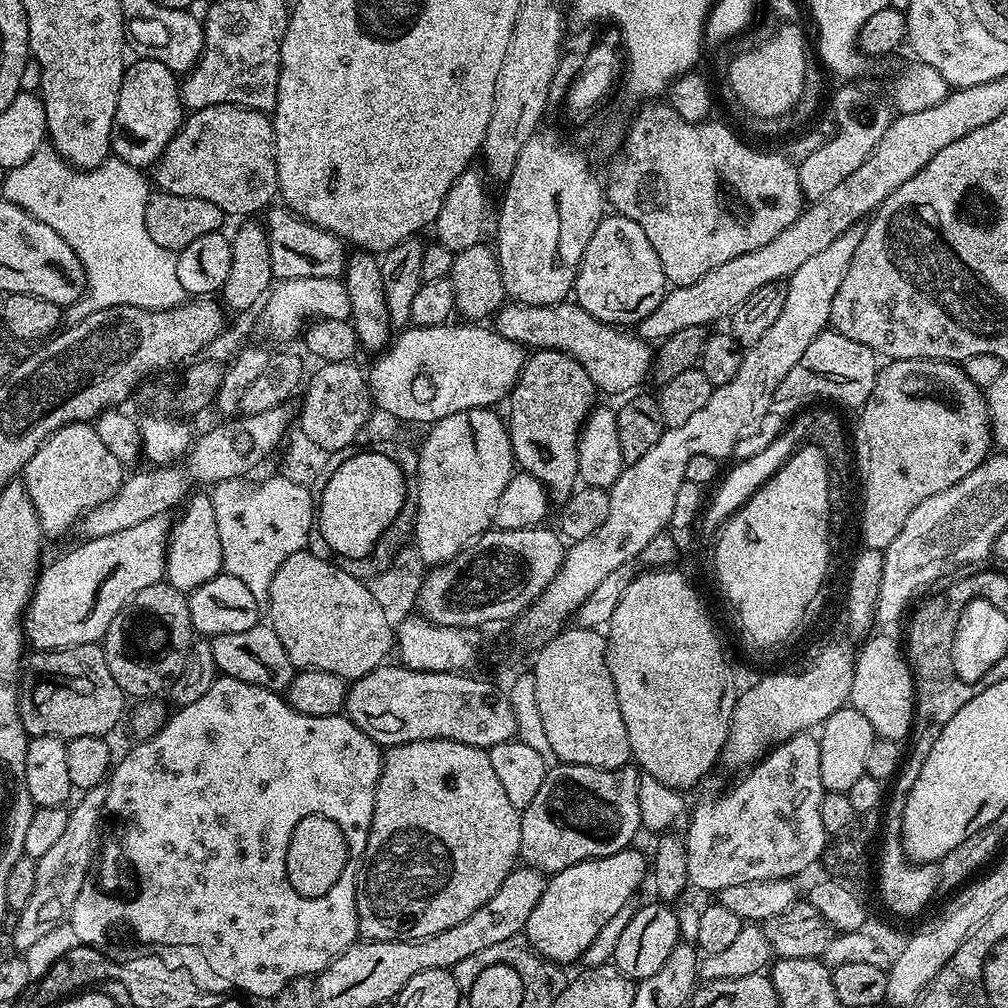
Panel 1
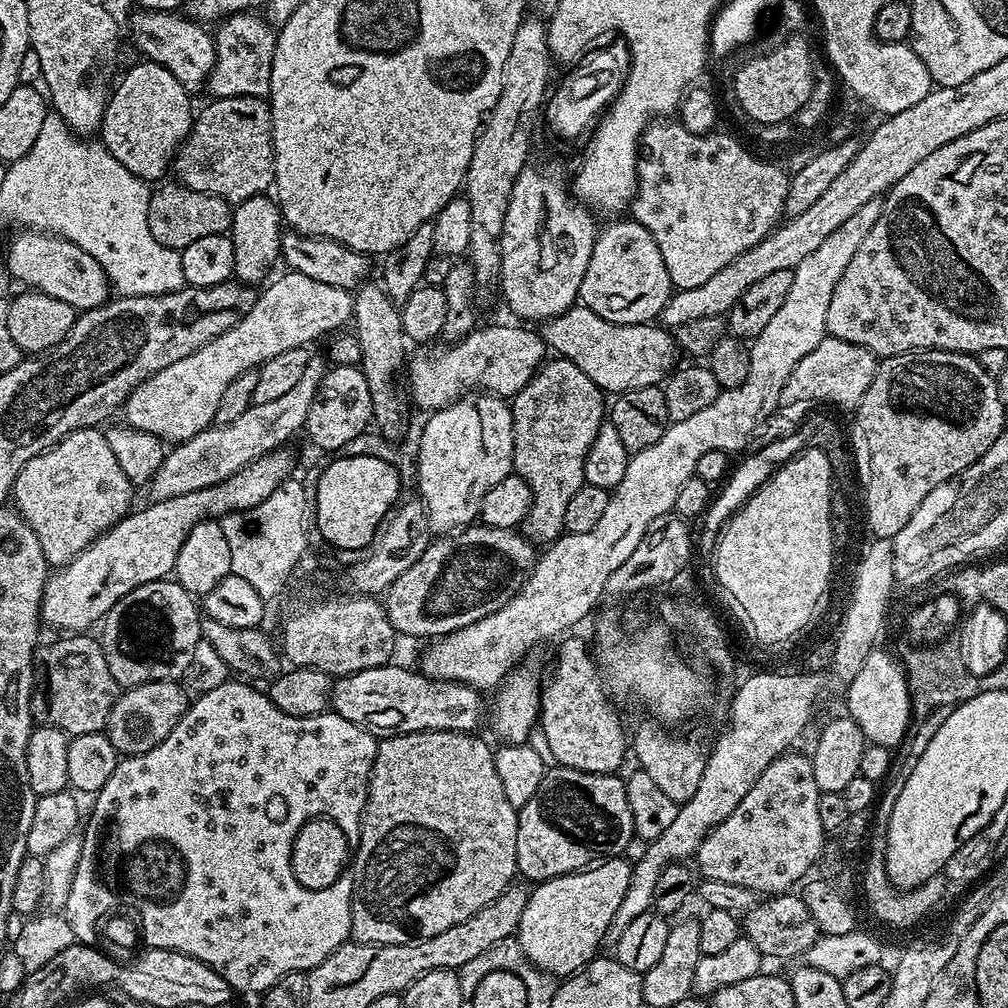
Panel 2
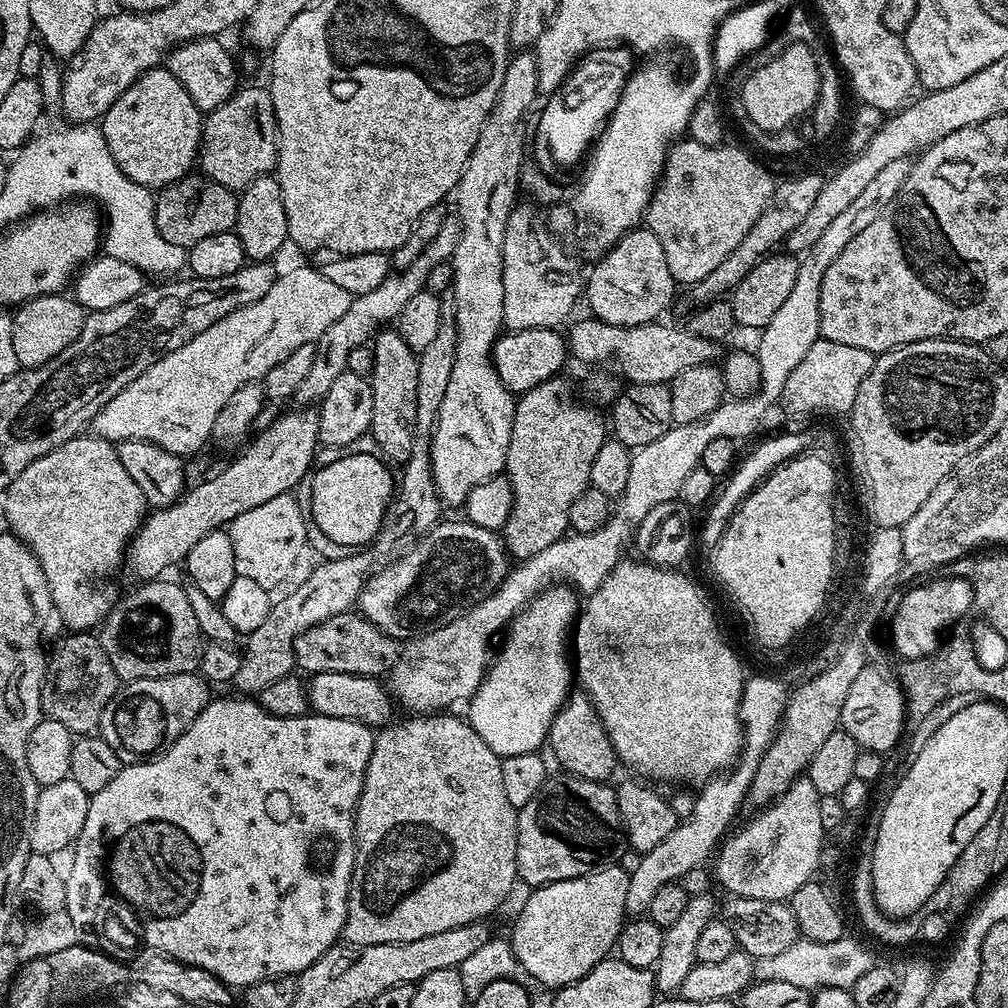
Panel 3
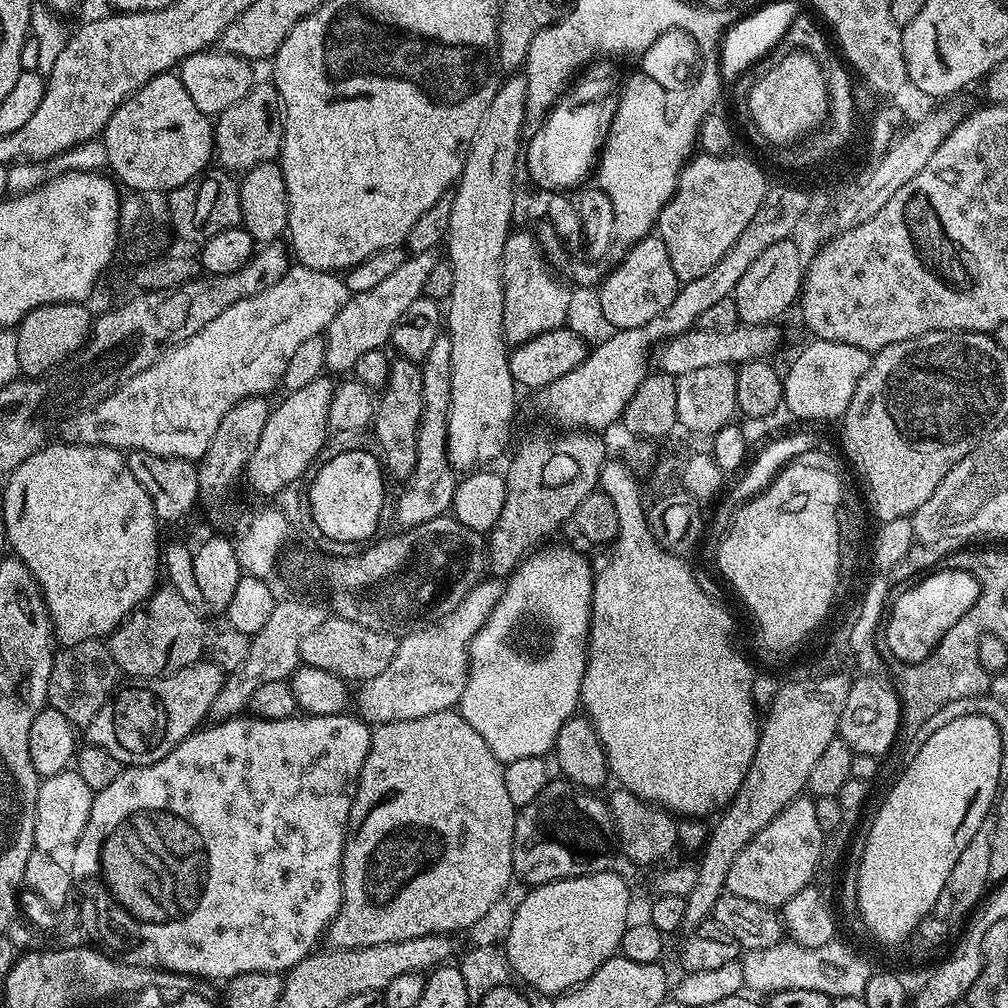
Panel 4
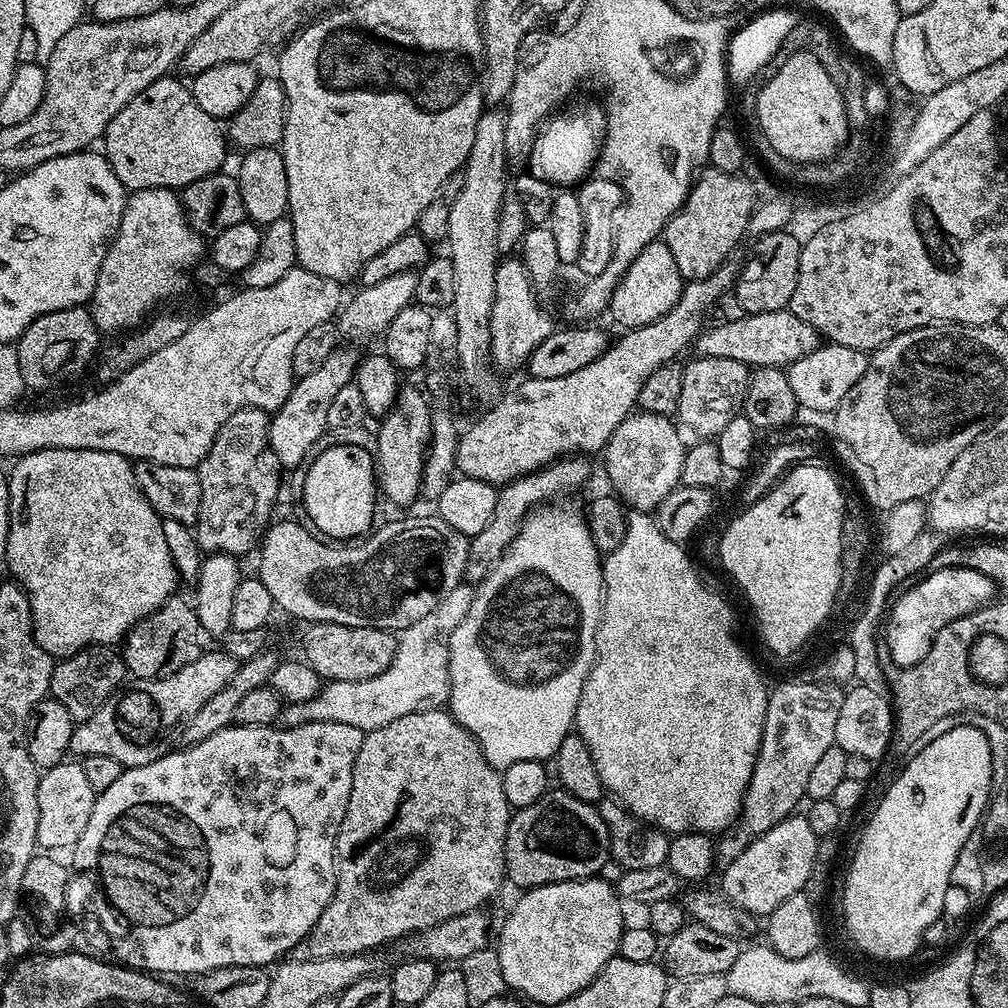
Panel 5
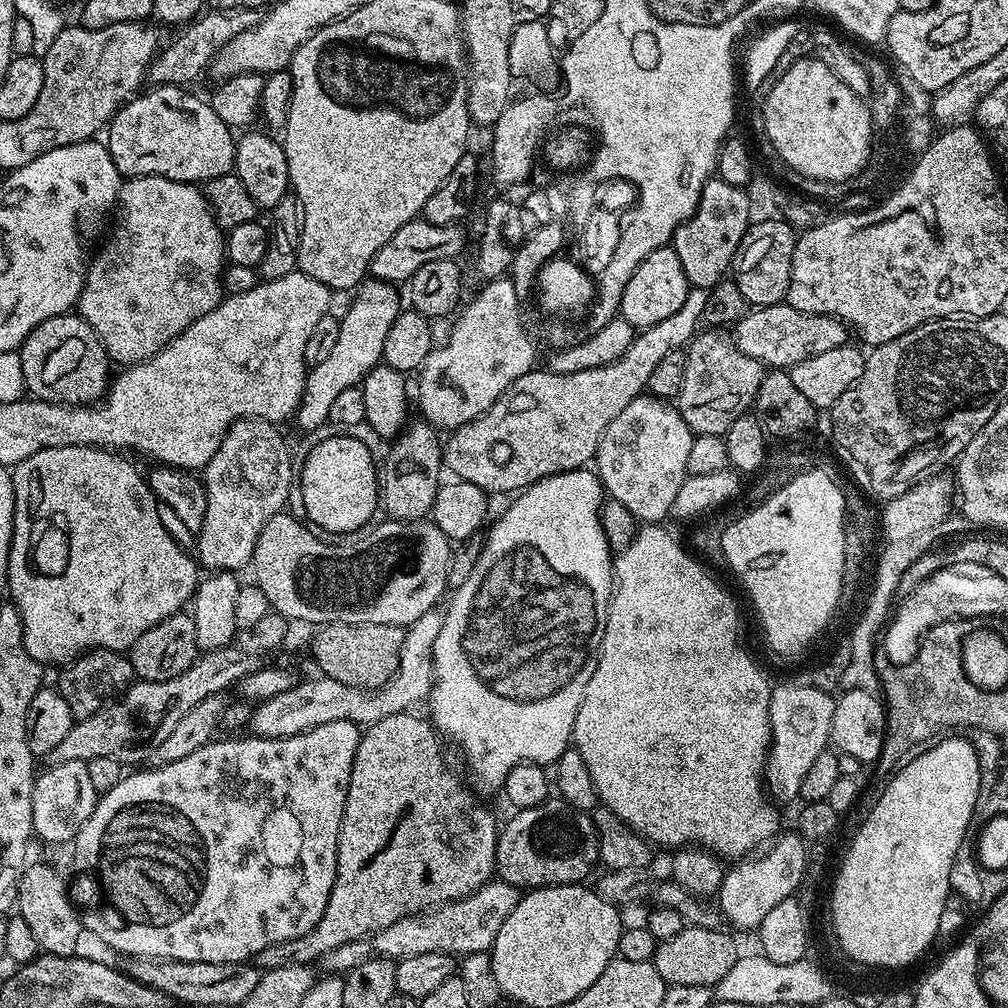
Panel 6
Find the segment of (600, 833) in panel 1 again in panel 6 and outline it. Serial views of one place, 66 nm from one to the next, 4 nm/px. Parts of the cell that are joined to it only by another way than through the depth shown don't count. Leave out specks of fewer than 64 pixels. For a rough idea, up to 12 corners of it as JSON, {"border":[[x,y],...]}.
{"border":[[549,798],[500,828],[495,875],[521,890],[587,881],[587,812]]}

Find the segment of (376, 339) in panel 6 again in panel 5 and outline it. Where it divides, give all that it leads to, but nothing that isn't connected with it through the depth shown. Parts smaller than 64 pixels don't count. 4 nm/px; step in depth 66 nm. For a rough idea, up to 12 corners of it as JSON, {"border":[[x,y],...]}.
{"border":[[337,347],[297,379],[271,413],[281,469],[309,459],[329,431],[326,410],[353,383],[358,356]]}

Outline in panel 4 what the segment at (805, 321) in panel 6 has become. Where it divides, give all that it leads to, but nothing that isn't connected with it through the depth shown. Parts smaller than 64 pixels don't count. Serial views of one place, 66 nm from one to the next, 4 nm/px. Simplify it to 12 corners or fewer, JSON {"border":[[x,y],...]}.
{"border":[[775,323],[671,336],[654,364],[671,376],[763,360]]}

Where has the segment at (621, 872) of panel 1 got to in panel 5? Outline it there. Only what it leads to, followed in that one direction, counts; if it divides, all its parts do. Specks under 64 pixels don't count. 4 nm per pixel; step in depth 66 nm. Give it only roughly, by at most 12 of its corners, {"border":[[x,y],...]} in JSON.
{"border":[[600,879],[529,888],[494,949],[505,985],[554,1006],[626,927]]}

